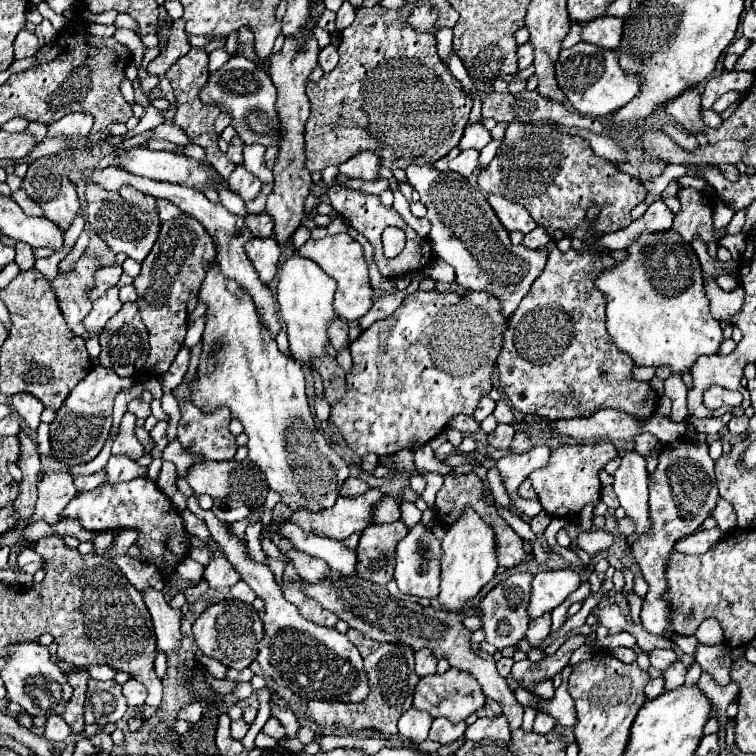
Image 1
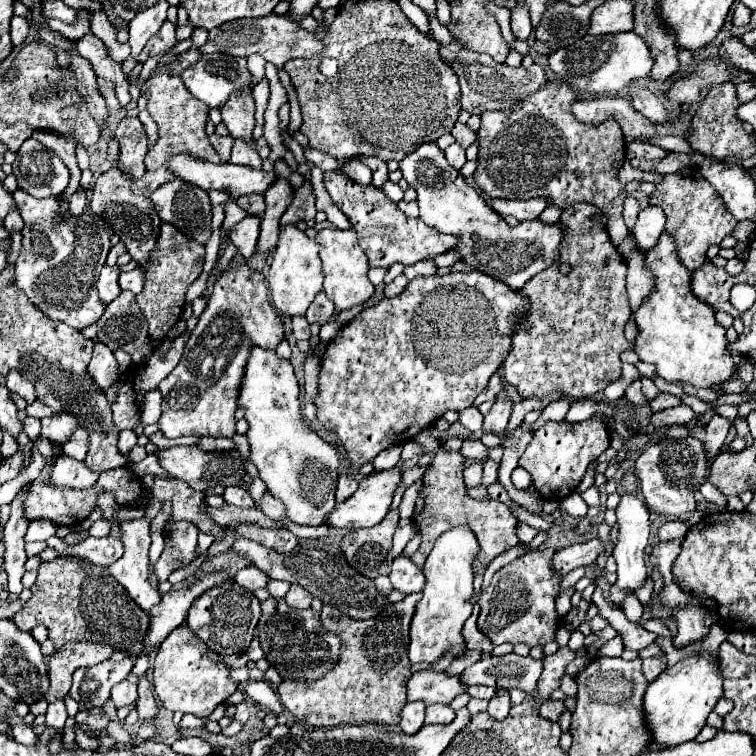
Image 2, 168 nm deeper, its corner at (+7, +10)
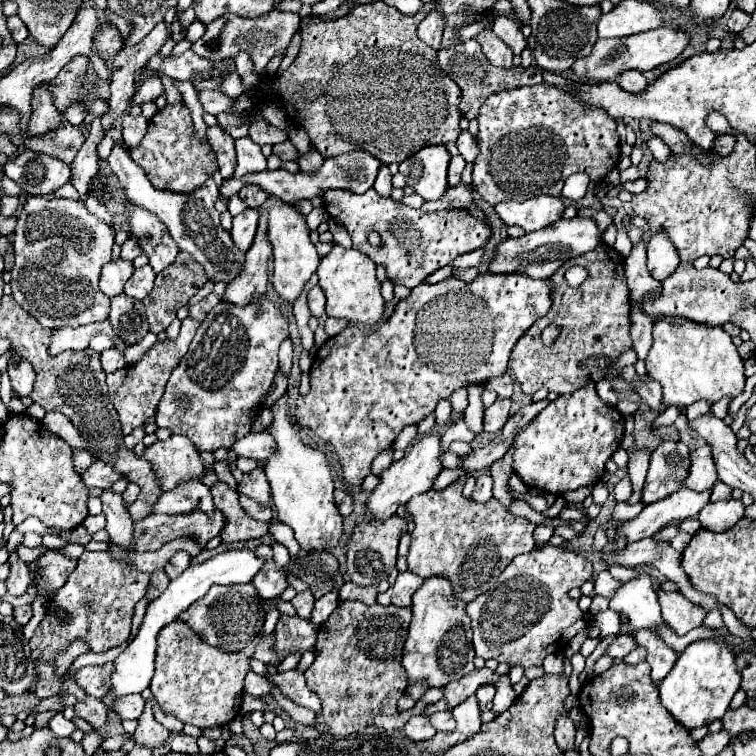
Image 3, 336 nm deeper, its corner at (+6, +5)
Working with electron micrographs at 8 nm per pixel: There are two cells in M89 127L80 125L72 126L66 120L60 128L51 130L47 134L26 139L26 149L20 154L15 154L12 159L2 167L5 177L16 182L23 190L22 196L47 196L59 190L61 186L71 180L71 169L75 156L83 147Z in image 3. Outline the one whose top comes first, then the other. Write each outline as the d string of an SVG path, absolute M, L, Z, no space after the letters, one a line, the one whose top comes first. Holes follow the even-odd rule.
M65 120L60 128L26 139L25 144L30 150L54 156L71 167L75 156L83 147L88 130L89 127L86 125L74 127Z
M29 147L20 154L15 154L2 169L5 177L16 182L23 190L22 196L47 196L47 194L53 194L55 190L59 190L61 186L71 180L70 166L61 162L58 158L54 158L54 156L49 156L49 154L34 152Z

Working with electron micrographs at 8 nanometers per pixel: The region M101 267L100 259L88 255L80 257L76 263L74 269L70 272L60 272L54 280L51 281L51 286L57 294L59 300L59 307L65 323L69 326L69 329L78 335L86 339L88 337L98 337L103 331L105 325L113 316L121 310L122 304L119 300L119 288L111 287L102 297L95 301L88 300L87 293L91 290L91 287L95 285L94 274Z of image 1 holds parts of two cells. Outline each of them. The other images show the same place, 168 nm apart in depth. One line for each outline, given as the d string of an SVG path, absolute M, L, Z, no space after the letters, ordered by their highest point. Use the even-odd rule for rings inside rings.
M84 254L72 271L60 272L60 275L51 281L66 325L83 339L89 335L82 321L92 308L92 301L88 300L87 293L95 285L94 274L100 267L99 258Z
M117 286L111 287L102 297L92 301L91 311L82 321L89 337L98 337L108 321L121 310L122 304L118 291Z

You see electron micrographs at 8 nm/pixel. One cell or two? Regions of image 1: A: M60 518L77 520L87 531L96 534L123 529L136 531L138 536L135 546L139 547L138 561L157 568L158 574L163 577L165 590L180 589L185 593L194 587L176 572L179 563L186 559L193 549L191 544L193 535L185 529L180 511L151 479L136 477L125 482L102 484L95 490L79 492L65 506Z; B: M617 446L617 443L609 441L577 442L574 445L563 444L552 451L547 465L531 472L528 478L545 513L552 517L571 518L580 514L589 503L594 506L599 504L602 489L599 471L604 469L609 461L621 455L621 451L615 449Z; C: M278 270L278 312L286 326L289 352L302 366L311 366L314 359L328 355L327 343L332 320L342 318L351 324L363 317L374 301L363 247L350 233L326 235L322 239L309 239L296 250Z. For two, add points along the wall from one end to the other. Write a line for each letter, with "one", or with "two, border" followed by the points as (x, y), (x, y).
A: one
B: one
C: two, border (295, 254), (310, 258), (334, 280), (336, 289), (333, 293), (333, 309), (338, 317)

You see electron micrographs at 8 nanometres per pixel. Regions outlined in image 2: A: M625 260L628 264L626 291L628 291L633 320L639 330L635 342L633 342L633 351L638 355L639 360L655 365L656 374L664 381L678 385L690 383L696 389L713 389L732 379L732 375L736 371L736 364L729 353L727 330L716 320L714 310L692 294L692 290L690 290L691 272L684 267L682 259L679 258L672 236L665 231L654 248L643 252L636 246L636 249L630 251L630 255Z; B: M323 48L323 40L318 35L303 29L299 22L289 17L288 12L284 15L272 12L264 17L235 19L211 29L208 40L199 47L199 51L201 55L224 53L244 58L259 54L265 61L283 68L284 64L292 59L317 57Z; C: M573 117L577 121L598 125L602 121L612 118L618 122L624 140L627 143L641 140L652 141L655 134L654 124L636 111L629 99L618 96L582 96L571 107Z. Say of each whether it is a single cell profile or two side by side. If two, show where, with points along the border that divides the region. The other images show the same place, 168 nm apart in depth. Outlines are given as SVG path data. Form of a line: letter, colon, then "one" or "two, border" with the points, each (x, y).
A: two, border (644, 252), (644, 264), (654, 277), (654, 286), (652, 292), (634, 312)
B: one
C: one

